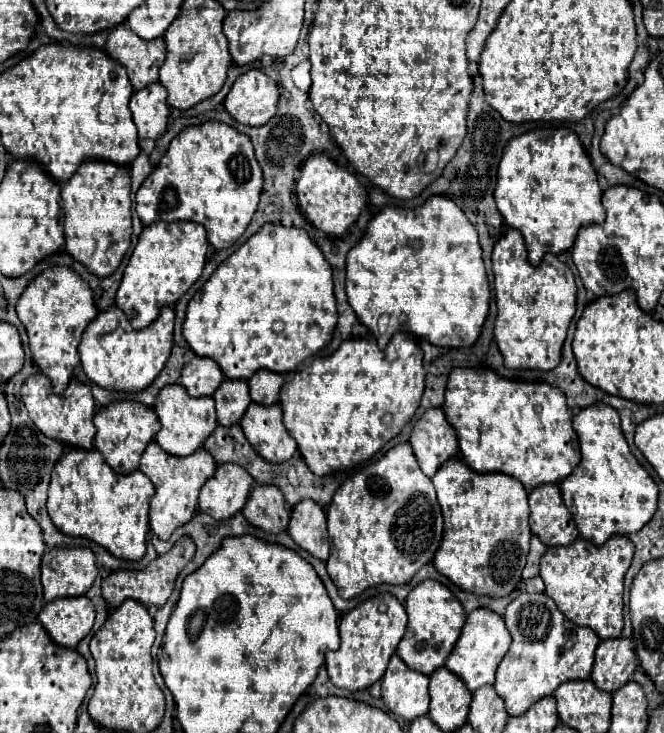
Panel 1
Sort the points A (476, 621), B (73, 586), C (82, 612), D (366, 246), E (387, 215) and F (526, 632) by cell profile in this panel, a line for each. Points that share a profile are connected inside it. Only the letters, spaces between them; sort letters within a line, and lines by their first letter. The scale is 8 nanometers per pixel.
A
B
C
D E
F

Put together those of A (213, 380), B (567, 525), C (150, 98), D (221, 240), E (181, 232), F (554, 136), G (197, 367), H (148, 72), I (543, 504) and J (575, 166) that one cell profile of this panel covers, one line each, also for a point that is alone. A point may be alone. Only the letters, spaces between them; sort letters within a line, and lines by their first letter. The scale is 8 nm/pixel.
A G
B I
C
D
E
F J
H

